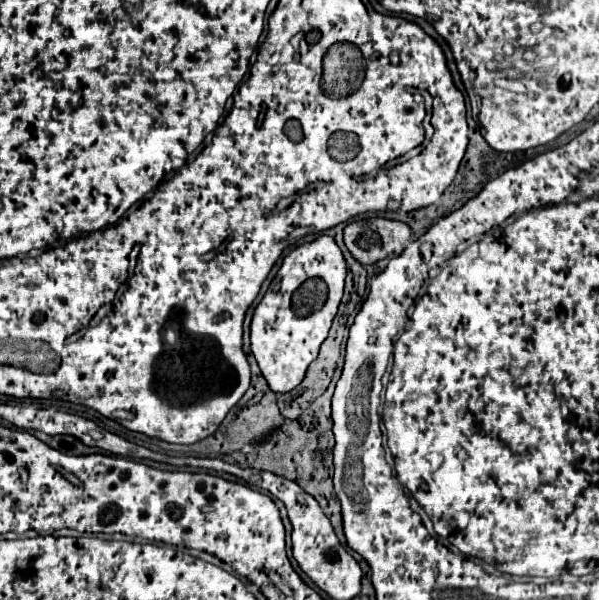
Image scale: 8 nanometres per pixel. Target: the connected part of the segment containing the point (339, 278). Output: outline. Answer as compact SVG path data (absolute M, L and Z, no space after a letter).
M321 235L311 243L303 243L283 259L273 281L275 295L265 295L259 301L251 321L251 353L275 393L287 393L297 387L309 363L319 355L319 345L325 341L337 315L345 277L347 263L331 235Z

